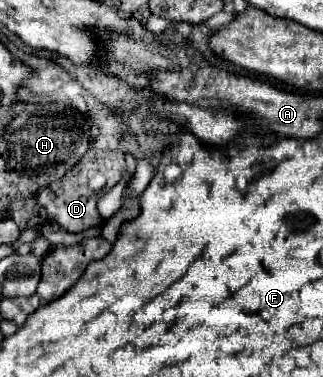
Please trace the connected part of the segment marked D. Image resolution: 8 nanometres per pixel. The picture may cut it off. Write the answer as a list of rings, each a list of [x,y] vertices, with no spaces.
[[[91,148],[81,162],[65,174],[59,182],[53,182],[51,186],[45,186],[37,192],[37,200],[41,206],[45,206],[47,216],[57,222],[67,232],[83,232],[95,226],[103,224],[103,218],[97,210],[97,200],[109,192],[125,174],[125,158],[119,150],[97,150]]]

